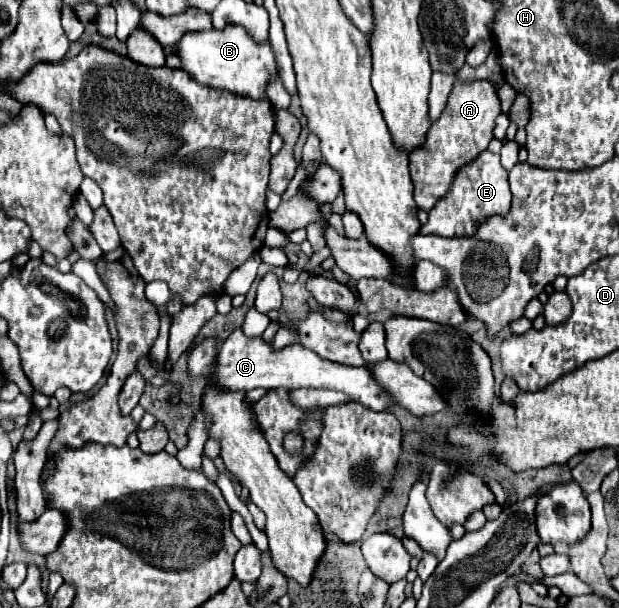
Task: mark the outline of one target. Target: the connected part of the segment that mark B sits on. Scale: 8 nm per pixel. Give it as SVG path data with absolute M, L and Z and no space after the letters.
M226 25L222 31L210 29L202 33L186 33L178 43L178 57L182 59L184 71L198 83L250 99L266 99L266 87L270 79L278 75L270 41L256 43L254 37L238 25Z

